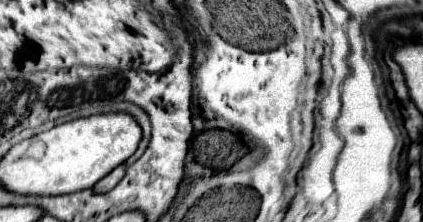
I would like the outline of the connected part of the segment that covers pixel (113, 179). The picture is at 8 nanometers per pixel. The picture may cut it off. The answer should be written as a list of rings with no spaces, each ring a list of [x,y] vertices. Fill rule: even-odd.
[[[124,164],[114,168],[106,178],[102,178],[102,182],[98,182],[98,186],[94,186],[94,192],[108,192],[108,190],[112,190],[124,178],[124,174],[126,174],[126,166]]]

